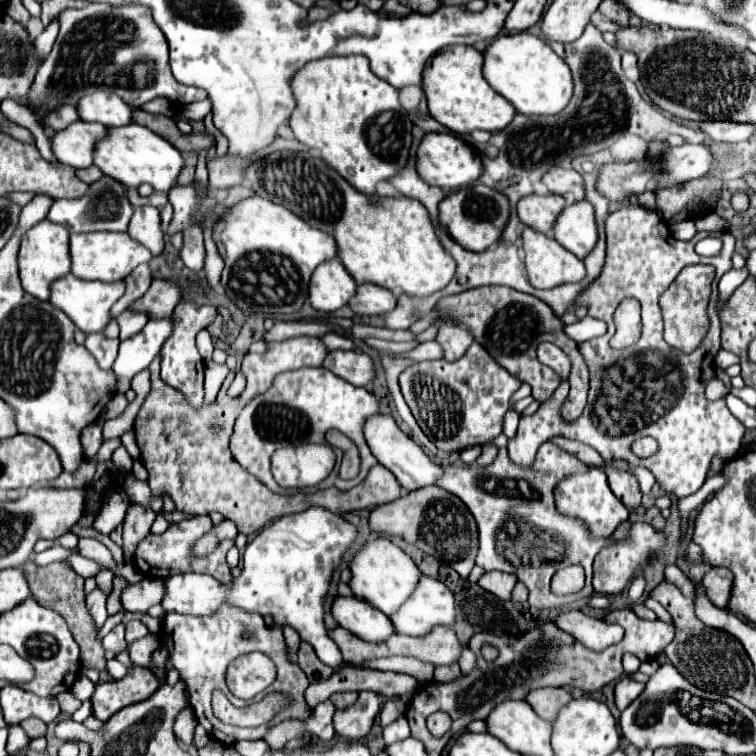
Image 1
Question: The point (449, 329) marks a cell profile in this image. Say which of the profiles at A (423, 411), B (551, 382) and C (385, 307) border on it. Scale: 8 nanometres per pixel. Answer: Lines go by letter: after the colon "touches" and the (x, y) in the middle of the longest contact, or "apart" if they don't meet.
A: touches (458, 358)
B: touches (462, 327)
C: apart

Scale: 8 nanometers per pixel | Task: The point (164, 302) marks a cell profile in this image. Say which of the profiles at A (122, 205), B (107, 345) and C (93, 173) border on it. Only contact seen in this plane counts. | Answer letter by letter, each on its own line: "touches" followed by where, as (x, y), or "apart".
A: apart
B: apart
C: apart

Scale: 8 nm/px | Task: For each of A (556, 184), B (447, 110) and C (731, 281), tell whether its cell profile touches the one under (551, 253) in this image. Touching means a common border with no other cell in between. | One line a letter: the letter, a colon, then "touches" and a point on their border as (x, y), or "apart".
A: apart
B: apart
C: apart

